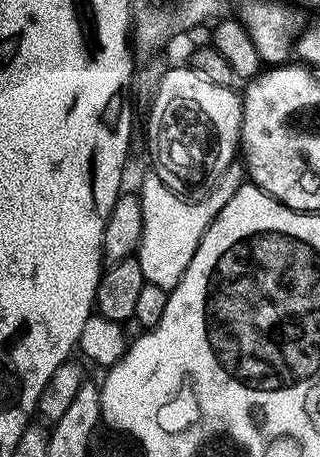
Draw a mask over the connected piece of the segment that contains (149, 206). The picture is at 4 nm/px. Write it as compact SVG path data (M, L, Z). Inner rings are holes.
M231 167L213 182L204 194L202 201L184 201L180 192L164 185L160 177L150 175L141 181L139 196L142 207L142 237L137 246L135 256L139 267L143 267L143 275L150 285L171 291L181 281L187 271L207 227L219 215L219 211L231 199L239 184L236 168Z

